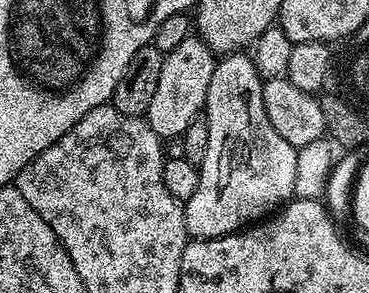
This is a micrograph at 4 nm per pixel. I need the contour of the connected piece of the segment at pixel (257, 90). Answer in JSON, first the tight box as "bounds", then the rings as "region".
{"bounds":[183,53,297,239],"region":[[[243,53],[238,59],[239,95],[228,97],[227,115],[219,115],[213,119],[205,161],[198,164],[197,189],[183,209],[187,234],[191,239],[216,239],[222,235],[232,235],[234,231],[242,231],[248,225],[258,224],[280,210],[295,194],[297,148],[289,145],[289,141],[285,141],[285,137],[281,137],[281,133],[277,133],[277,129],[273,129],[269,121],[263,100],[265,80],[256,69],[254,58]]]}

